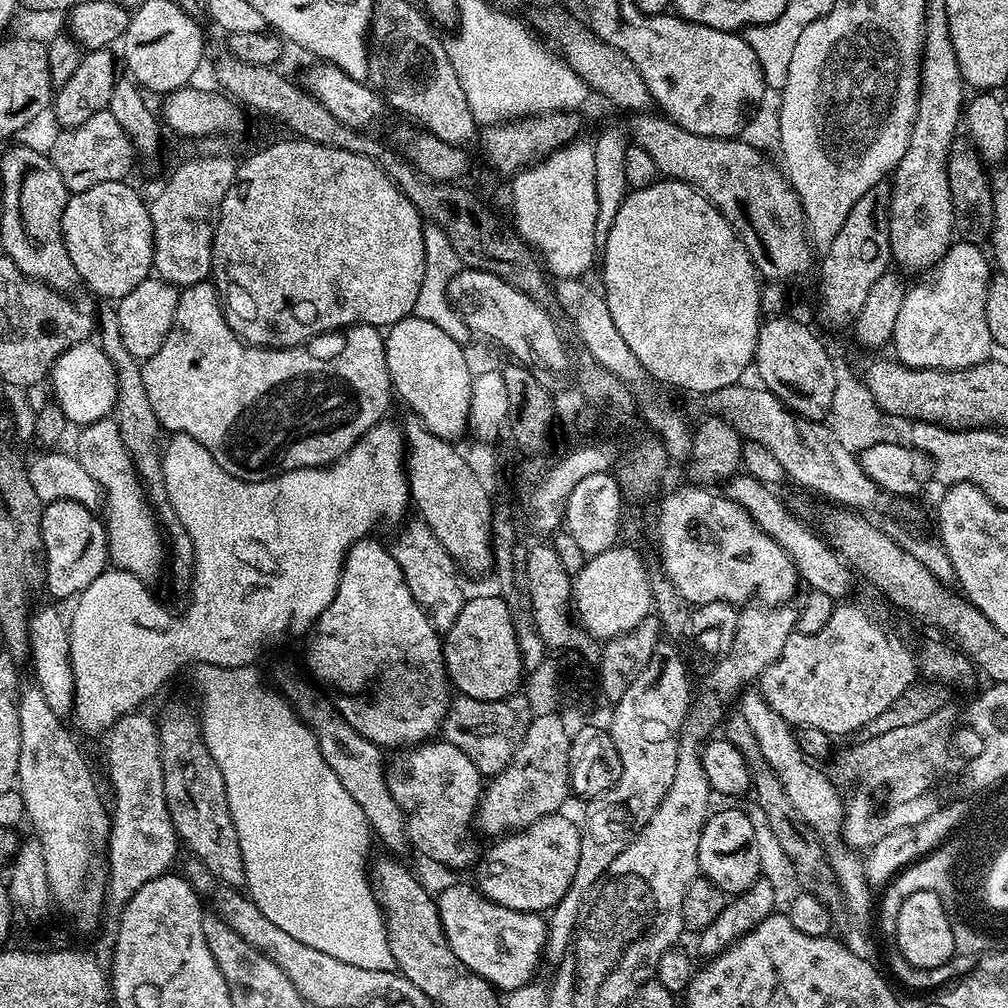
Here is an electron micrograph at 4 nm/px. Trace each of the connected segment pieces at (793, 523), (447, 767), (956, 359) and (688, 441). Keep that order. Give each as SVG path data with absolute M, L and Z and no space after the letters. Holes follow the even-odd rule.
M736 474L727 481L726 495L729 500L733 500L746 514L750 514L753 520L761 530L778 546L782 546L792 561L796 563L796 571L799 572L801 581L814 592L830 594L834 602L840 602L845 599L844 596L852 588L852 576L854 572L851 567L842 559L840 553L835 552L833 548L828 547L827 540L823 535L811 532L778 497L775 496L773 489L769 485L758 482L758 478L747 474Z
M440 738L393 751L386 764L386 775L390 794L394 794L394 802L404 814L409 845L444 868L471 869L477 863L478 851L468 837L468 827L477 819L480 797L486 787L478 766L458 746Z
M953 243L931 273L932 281L924 280L913 288L911 285L905 291L902 310L898 314L898 322L894 322L894 334L890 341L890 348L896 351L895 359L899 363L908 368L937 368L947 372L961 372L962 369L980 364L993 355L994 345L990 338L986 294L994 268L986 252L984 257L983 251L985 249L979 244Z
M566 276L555 281L554 291L559 311L564 311L565 318L572 323L577 338L584 343L583 351L592 356L596 364L601 364L606 371L617 376L621 384L631 389L638 397L639 415L640 412L644 415L645 422L652 427L649 429L662 442L669 461L687 461L692 454L693 425L688 424L687 418L678 409L672 408L662 393L652 389L654 387L652 377L644 369L642 362L634 358L634 350L626 346L622 334L618 334L618 326L614 326L614 318L610 318L610 310L603 295L599 291L595 292L586 281L587 279L574 276ZM638 395L640 395L640 400Z

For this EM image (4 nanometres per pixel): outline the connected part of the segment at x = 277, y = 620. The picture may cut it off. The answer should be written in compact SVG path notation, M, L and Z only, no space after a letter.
M385 418L379 424L374 425L367 434L355 444L345 456L332 464L326 464L322 468L302 468L300 470L290 470L280 476L272 476L268 480L243 480L234 478L214 462L210 450L202 446L194 438L190 438L181 432L175 433L171 437L172 441L165 443L162 448L162 474L164 475L164 489L168 495L168 500L173 508L183 510L192 508L192 524L190 520L190 531L194 550L196 551L196 566L194 569L194 579L190 589L192 601L188 604L188 609L184 612L184 617L179 620L176 616L171 616L154 597L148 593L149 585L140 580L134 574L123 572L115 566L109 567L101 576L94 578L86 590L75 597L72 608L72 620L67 621L68 638L70 640L70 662L72 663L72 673L74 674L74 690L76 699L74 701L74 717L76 724L84 732L107 733L112 727L112 723L118 718L122 718L127 712L135 712L141 707L143 700L148 700L183 664L199 666L202 664L213 664L219 668L242 668L255 665L256 659L263 654L267 648L276 648L279 644L287 642L291 636L303 637L311 629L312 625L334 602L334 594L338 590L340 575L344 569L344 555L354 546L354 542L365 539L368 532L379 520L400 520L405 519L404 511L410 508L410 487L409 472L406 467L406 441L401 425L391 424L391 419Z

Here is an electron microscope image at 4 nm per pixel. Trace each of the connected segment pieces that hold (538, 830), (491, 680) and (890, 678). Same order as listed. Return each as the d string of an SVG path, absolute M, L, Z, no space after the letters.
M557 814L538 818L538 822L534 822L529 828L517 830L497 839L493 843L496 845L489 850L488 856L481 855L475 865L476 879L474 879L474 884L476 888L486 899L492 900L499 906L509 907L510 910L547 913L555 908L558 902L562 902L566 890L572 885L572 880L576 876L582 839L581 829L577 825L576 828L564 817L564 814Z
M503 595L476 596L465 599L458 614L458 622L450 626L442 640L444 668L451 687L459 695L479 700L505 700L520 684L520 675L526 669L519 654L511 611Z
M840 602L833 607L830 614L830 622L826 622L826 626L822 626L822 630L818 630L818 634L802 634L795 631L790 638L786 638L783 654L765 670L758 681L758 691L764 695L770 707L778 710L778 714L782 714L782 718L786 718L788 724L796 728L814 726L814 730L822 730L830 738L844 736L847 732L850 732L850 734L857 733L864 723L868 723L872 718L882 715L892 702L897 701L899 695L902 695L908 687L916 684L918 680L918 660L914 655L913 649L911 652L896 636L888 637L887 630L878 621L872 620L871 614L866 609L859 608L856 604L848 603Z

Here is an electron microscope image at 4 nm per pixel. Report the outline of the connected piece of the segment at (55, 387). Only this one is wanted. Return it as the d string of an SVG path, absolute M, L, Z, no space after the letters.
M99 343L75 344L57 357L50 369L50 392L69 425L83 426L111 417L116 407L116 375Z

